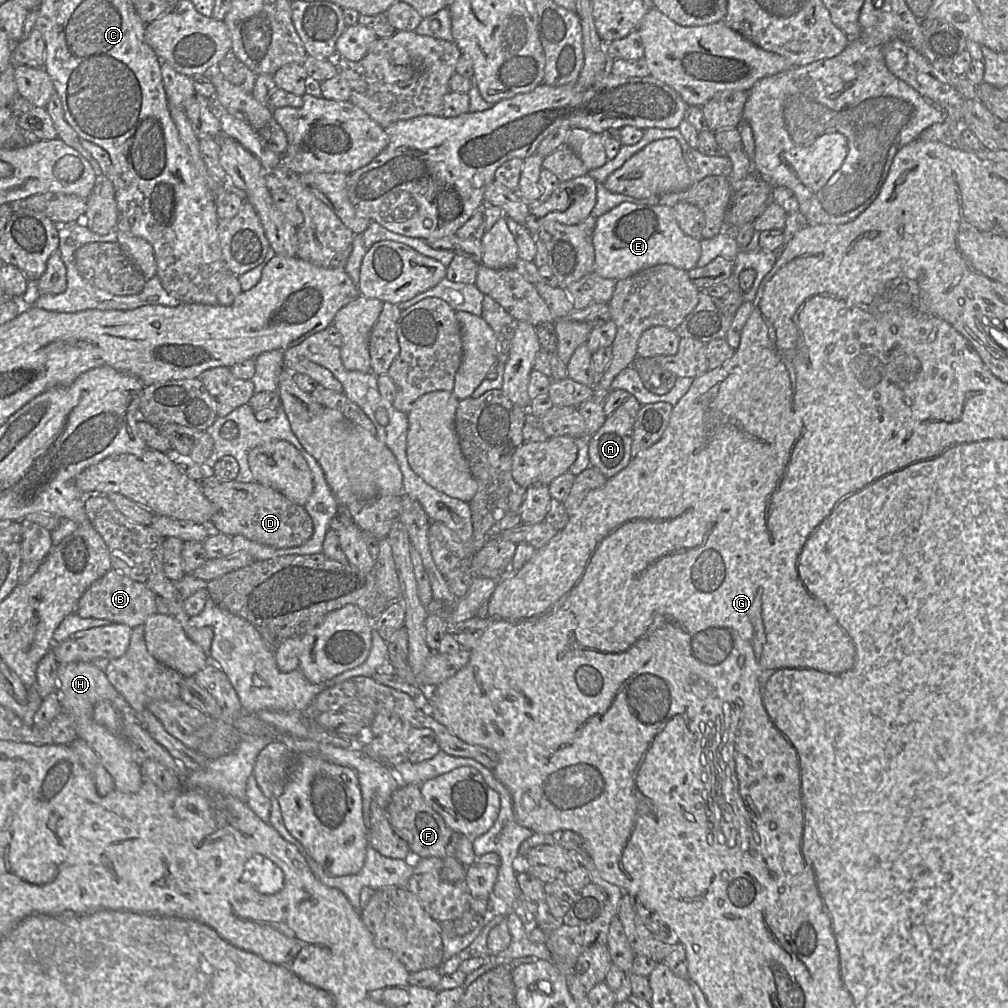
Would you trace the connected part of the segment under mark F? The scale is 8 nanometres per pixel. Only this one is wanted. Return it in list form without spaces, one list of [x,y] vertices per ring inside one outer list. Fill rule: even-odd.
[[[404,784],[397,788],[391,795],[386,814],[396,835],[408,844],[410,854],[420,858],[440,859],[455,856],[456,844],[461,834],[451,829],[442,816],[425,802],[419,786]]]

